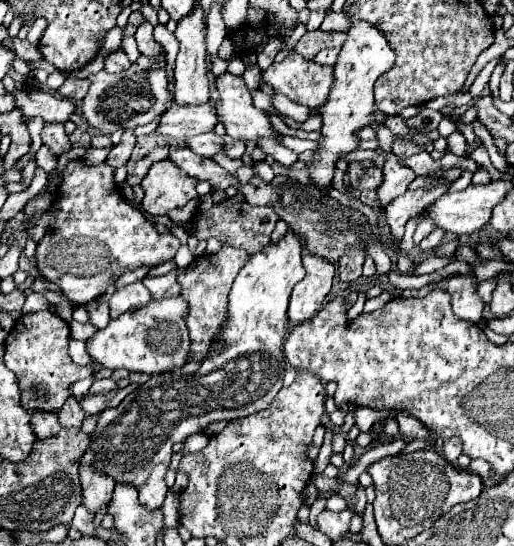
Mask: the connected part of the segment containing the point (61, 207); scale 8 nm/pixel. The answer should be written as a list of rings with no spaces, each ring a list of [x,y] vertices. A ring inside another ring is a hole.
[[[73,160],[63,172],[63,182],[53,206],[59,210],[59,216],[37,244],[39,272],[57,284],[77,306],[103,296],[109,284],[123,272],[141,266],[153,268],[173,260],[181,246],[173,234],[159,234],[149,218],[125,204],[113,182],[113,168],[107,164],[81,166]]]

